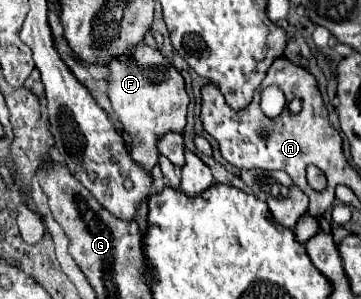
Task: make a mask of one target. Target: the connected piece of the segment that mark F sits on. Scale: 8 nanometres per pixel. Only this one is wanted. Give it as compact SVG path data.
M138 44L134 56L114 60L106 68L110 70L108 96L122 128L132 138L132 158L146 170L152 170L160 158L160 152L156 152L156 140L168 132L182 132L186 126L188 94L184 90L184 78L162 52L148 44Z

